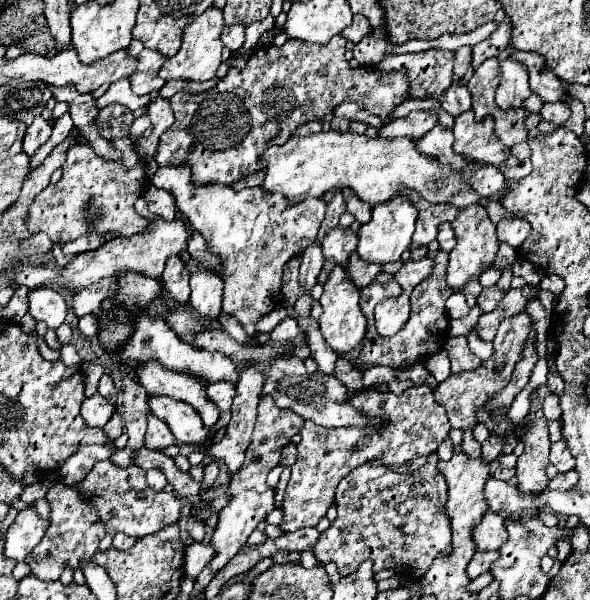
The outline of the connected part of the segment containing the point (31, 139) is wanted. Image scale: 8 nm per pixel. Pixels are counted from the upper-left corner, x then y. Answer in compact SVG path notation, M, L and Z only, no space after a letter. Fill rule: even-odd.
M40 115L34 119L34 123L26 129L26 135L24 135L24 153L26 155L34 155L38 151L38 147L42 147L48 137L52 133L52 127L46 123L46 119L42 119Z

